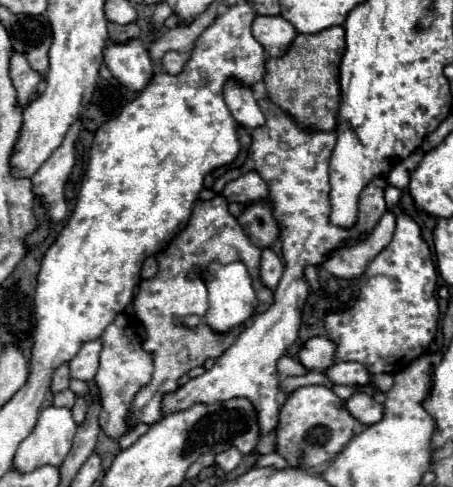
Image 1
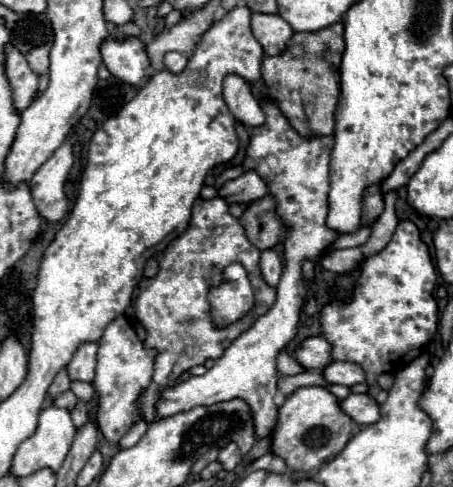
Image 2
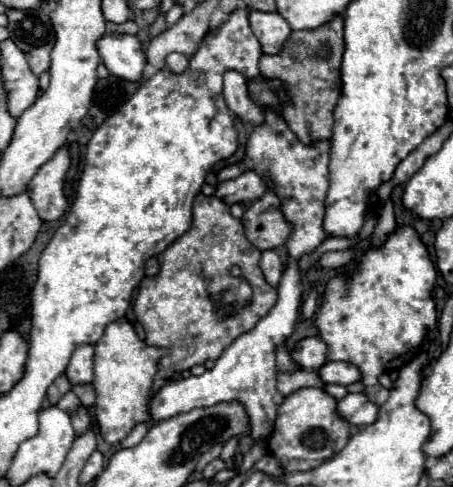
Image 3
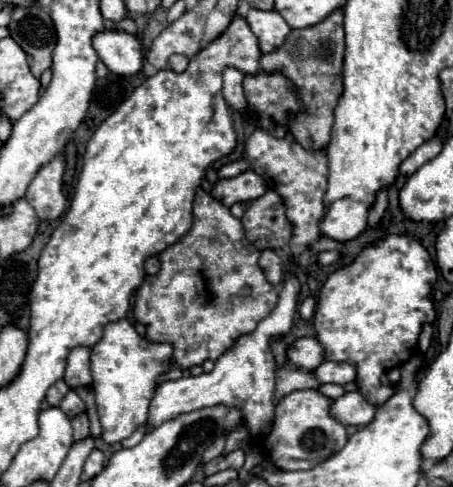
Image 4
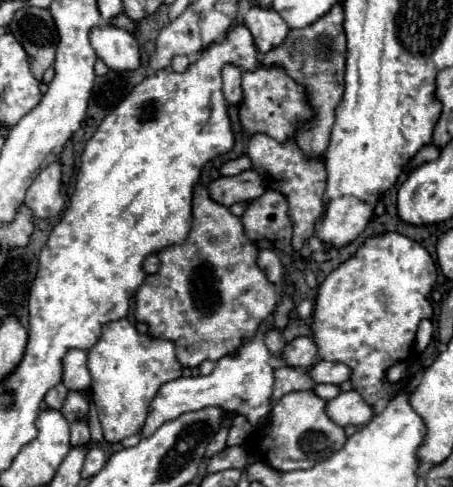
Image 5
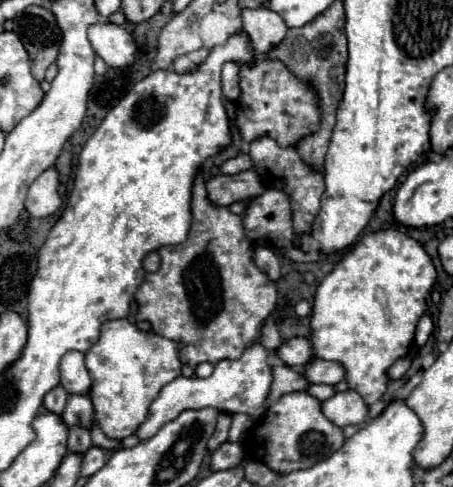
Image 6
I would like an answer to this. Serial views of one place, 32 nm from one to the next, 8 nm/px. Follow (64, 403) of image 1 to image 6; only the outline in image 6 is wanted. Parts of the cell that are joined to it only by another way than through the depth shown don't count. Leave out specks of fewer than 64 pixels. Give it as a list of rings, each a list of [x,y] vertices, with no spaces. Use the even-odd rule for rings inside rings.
[[[68,396],[68,404],[66,410],[62,414],[64,424],[68,424],[68,428],[86,428],[90,430],[94,424],[94,410],[92,410],[92,402],[88,396]]]

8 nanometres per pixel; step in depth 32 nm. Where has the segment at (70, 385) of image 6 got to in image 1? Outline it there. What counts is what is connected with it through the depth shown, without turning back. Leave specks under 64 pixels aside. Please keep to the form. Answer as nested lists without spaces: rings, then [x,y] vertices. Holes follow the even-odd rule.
[[[100,340],[82,344],[82,348],[78,350],[78,354],[70,360],[70,378],[84,380],[84,382],[94,380],[96,370],[98,370],[98,354],[100,354],[100,348],[102,348]]]

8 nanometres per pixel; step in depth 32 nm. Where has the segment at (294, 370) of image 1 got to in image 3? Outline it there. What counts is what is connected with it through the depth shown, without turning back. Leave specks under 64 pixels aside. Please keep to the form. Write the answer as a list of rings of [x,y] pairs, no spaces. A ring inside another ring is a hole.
[[[280,344],[280,348],[276,348],[276,362],[278,362],[278,368],[280,370],[296,370],[298,366],[292,362],[288,350],[284,344]]]

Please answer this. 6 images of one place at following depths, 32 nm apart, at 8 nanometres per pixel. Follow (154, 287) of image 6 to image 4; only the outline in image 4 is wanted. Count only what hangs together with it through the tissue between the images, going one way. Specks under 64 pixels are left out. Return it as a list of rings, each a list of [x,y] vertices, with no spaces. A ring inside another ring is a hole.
[[[198,188],[194,196],[194,224],[190,232],[178,244],[172,244],[160,252],[158,258],[158,274],[144,278],[136,292],[134,316],[146,326],[148,340],[168,342],[174,346],[174,362],[180,368],[192,368],[204,360],[216,362],[224,352],[228,352],[228,348],[232,348],[232,344],[236,344],[240,336],[254,332],[256,324],[264,320],[264,316],[268,316],[278,302],[276,288],[270,286],[258,266],[260,250],[248,244],[240,220],[202,188]],[[242,288],[250,288],[250,294],[242,294]]]

